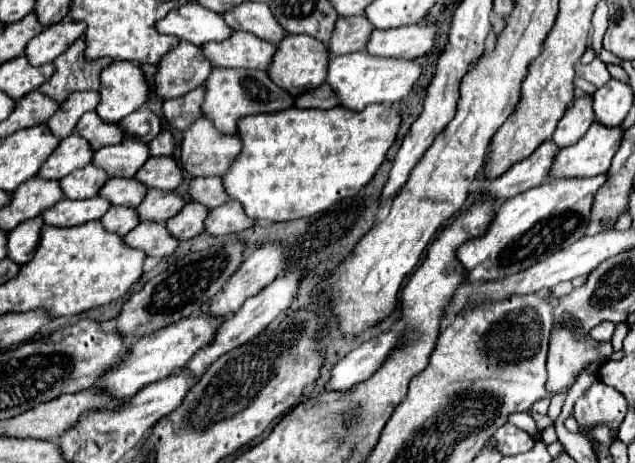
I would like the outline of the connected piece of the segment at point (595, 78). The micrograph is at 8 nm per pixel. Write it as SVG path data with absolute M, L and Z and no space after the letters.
M598 57L592 63L588 63L588 65L578 63L576 65L576 75L582 77L582 79L586 79L586 81L590 81L596 87L602 87L604 83L608 83L612 79L610 73L606 71L606 65Z

